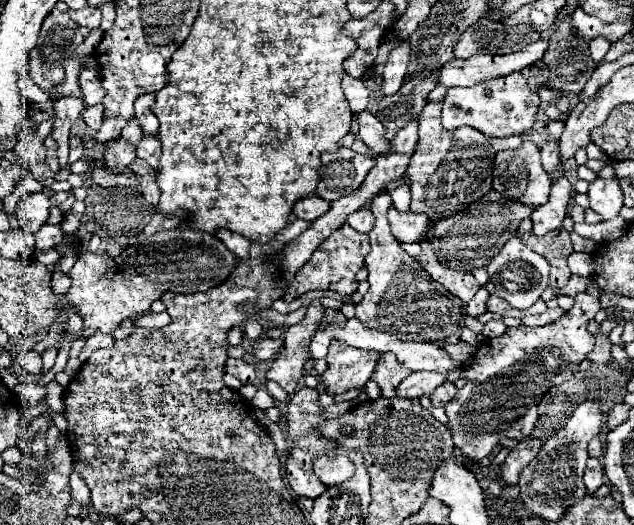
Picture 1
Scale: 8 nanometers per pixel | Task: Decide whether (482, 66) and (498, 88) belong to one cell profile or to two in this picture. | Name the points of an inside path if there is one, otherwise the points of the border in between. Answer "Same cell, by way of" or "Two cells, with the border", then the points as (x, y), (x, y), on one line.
Two cells, with the border (448, 89), (451, 87), (472, 87), (478, 84), (478, 82), (493, 80), (494, 78), (500, 78), (500, 76), (507, 76), (512, 72), (521, 71)

